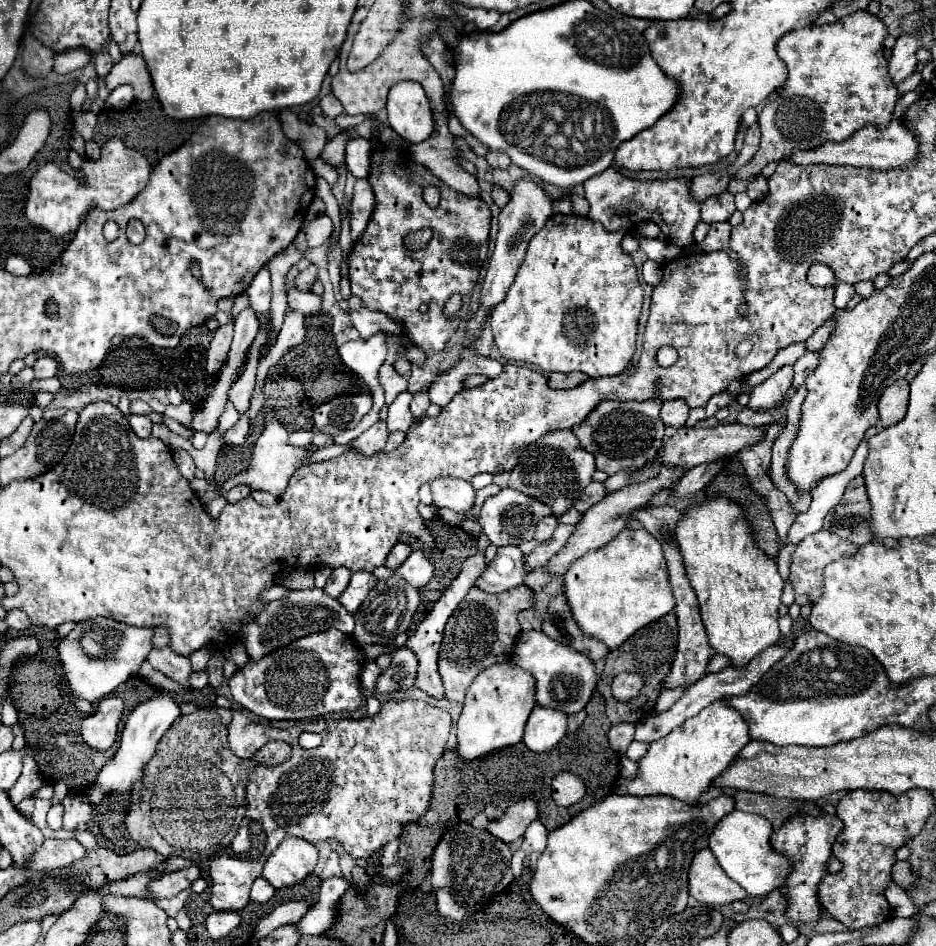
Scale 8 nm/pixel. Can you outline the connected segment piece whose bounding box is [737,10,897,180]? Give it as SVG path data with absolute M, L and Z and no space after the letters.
M859 10L837 22L823 26L799 28L783 34L777 42L777 54L787 66L787 82L781 86L777 98L769 102L759 114L761 146L757 154L737 170L737 176L747 180L761 174L765 164L789 158L795 150L813 150L825 142L843 142L863 126L887 128L895 110L897 88L887 74L887 60L883 56L883 40L887 38L887 26L871 12Z

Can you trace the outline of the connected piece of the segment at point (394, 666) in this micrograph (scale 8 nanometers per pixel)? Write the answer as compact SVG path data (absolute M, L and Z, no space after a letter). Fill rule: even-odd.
M407 646L397 648L389 668L377 680L377 692L379 694L391 694L397 690L415 688L417 668L419 668L419 664L417 664L415 652L407 650Z

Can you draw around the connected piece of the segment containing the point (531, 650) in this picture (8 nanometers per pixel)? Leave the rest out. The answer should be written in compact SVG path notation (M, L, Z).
M525 630L519 634L513 648L511 662L533 674L537 706L561 710L565 714L583 710L597 684L595 664L589 658L585 658L585 654L565 648L563 644L547 638L543 632L537 632L537 630Z

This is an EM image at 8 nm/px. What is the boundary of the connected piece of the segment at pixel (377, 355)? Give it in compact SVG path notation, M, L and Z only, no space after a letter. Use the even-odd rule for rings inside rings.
M373 334L369 340L353 340L339 348L339 356L341 356L343 364L353 374L357 374L357 378L363 380L367 384L367 388L373 392L375 406L359 422L359 426L355 430L339 434L335 438L337 444L347 444L347 442L355 440L363 430L373 426L373 422L377 422L377 418L379 418L379 410L385 406L385 390L381 390L381 384L379 384L379 368L385 362L385 354L387 354L385 340L387 338L383 334Z

